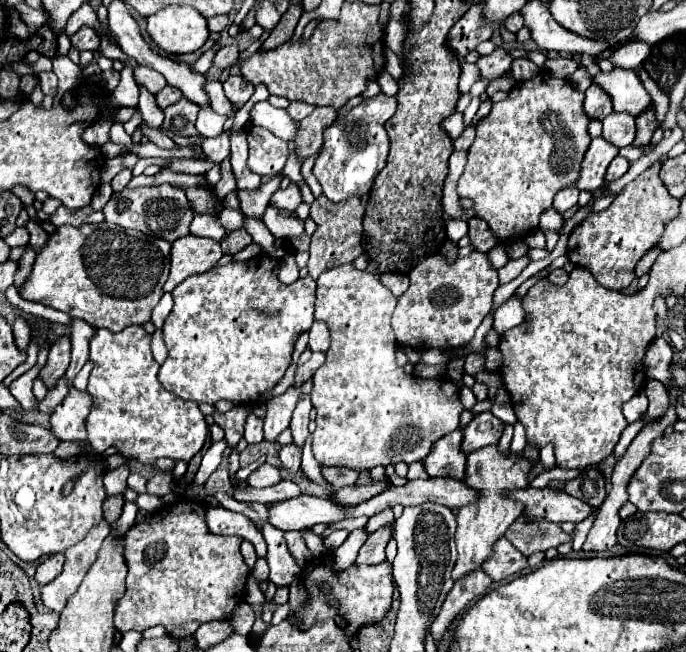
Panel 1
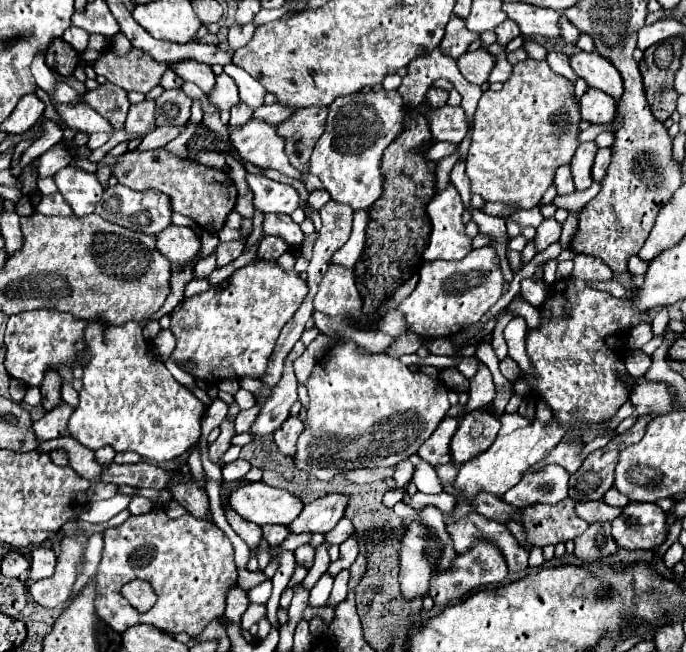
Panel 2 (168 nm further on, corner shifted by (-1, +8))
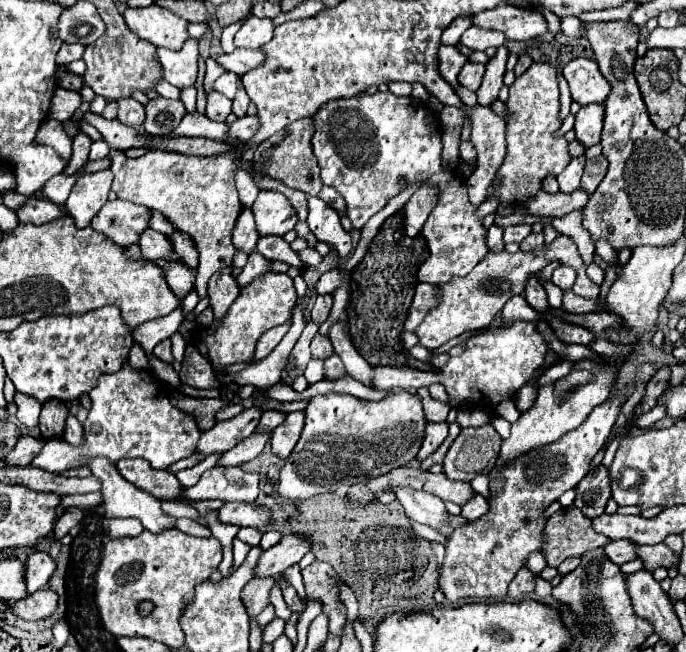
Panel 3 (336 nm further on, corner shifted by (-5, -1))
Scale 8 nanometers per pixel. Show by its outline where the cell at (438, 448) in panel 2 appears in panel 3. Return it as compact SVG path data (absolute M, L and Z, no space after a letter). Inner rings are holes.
M427 423L425 425L425 439L421 443L421 449L417 453L417 459L421 457L421 461L425 457L429 457L431 453L437 451L437 447L443 443L443 439L447 437L447 423Z

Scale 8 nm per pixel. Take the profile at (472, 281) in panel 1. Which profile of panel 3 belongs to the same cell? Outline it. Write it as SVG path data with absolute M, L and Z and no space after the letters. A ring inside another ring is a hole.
M557 235L557 239L549 247L543 245L539 251L487 253L487 257L483 261L479 261L469 275L465 275L461 279L453 279L453 283L449 283L449 285L445 283L445 287L441 287L441 295L445 295L445 299L441 299L441 307L435 307L429 313L429 317L425 317L421 327L417 327L415 333L419 337L419 343L423 347L427 347L429 351L433 351L459 335L485 329L511 297L523 295L527 279L531 275L537 275L543 267L547 267L553 261L563 263L563 265L571 265L573 269L577 269L577 278L572 287L575 294L587 297L587 299L599 295L599 285L593 285L589 281L589 277L585 275L585 265L581 261L577 245L565 235Z

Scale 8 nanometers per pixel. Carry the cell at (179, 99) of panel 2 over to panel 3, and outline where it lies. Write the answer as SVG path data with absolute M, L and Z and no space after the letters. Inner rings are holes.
M151 99L145 105L143 129L149 135L169 135L169 131L173 131L173 127L181 121L181 115L185 115L185 107L179 99Z

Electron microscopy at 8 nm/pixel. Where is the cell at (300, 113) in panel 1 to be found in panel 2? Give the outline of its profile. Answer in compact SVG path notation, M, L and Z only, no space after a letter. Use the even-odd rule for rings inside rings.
M271 104L271 106L261 106L261 110L255 110L253 118L265 118L265 122L273 122L275 126L285 122L289 116L293 116L295 108L283 106L283 104Z

